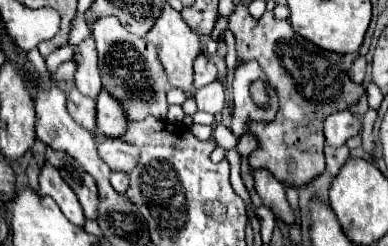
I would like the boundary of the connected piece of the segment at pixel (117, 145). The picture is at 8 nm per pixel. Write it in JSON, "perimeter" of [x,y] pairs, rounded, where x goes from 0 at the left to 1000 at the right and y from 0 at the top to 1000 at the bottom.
{"perimeter":[[[258,569],[253,626],[299,699],[340,699],[361,650],[361,618],[309,569]]]}

